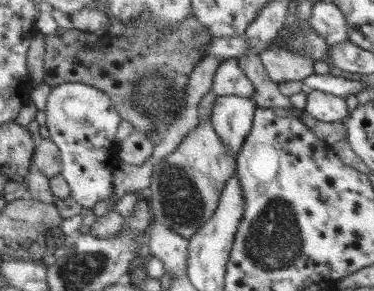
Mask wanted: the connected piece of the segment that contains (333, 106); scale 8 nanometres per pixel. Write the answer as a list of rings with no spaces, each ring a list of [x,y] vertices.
[[[307,89],[307,100],[304,111],[314,119],[332,123],[341,121],[349,115],[346,99],[343,97],[324,93],[318,89]]]

